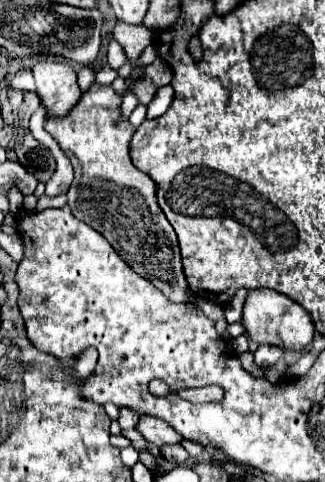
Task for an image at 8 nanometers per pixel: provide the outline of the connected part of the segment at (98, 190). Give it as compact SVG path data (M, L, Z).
M92 84L66 118L46 120L46 130L56 138L74 166L68 206L78 220L88 222L88 226L100 232L120 258L132 266L136 274L150 280L170 302L197 304L210 320L220 319L224 317L220 305L203 298L196 300L190 294L182 272L176 232L156 202L156 184L148 174L140 172L128 156L134 128L128 122L118 122L120 104L122 98L116 96L112 88Z

